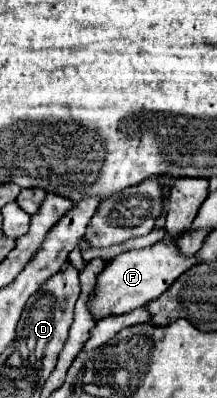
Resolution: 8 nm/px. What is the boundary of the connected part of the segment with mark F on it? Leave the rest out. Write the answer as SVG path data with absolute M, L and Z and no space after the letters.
M156 242L154 246L148 246L142 250L124 252L112 258L104 266L104 270L96 276L94 292L90 296L90 314L94 314L94 318L100 320L112 314L126 314L134 308L146 306L150 300L166 292L166 288L170 288L170 284L194 264L196 264L196 258L182 258L178 254L178 248L166 242Z

